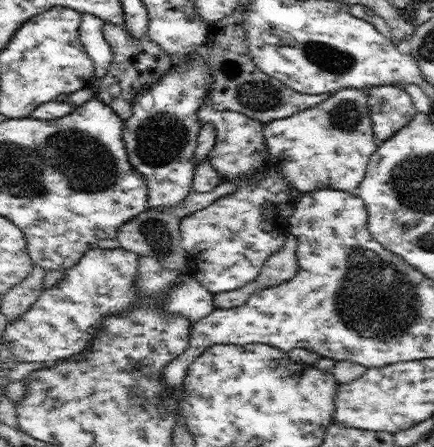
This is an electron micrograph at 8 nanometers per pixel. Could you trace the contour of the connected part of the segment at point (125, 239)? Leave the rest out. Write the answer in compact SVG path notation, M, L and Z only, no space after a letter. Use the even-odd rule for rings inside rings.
M225 181L212 192L199 193L192 190L185 200L172 208L149 208L142 211L137 217L130 219L119 228L116 235L117 241L121 248L132 251L134 254L157 258L163 267L185 271L187 269L186 251L183 249L180 234L181 219L190 213L205 209L210 203L225 195L231 195L235 189L237 188L233 182Z

